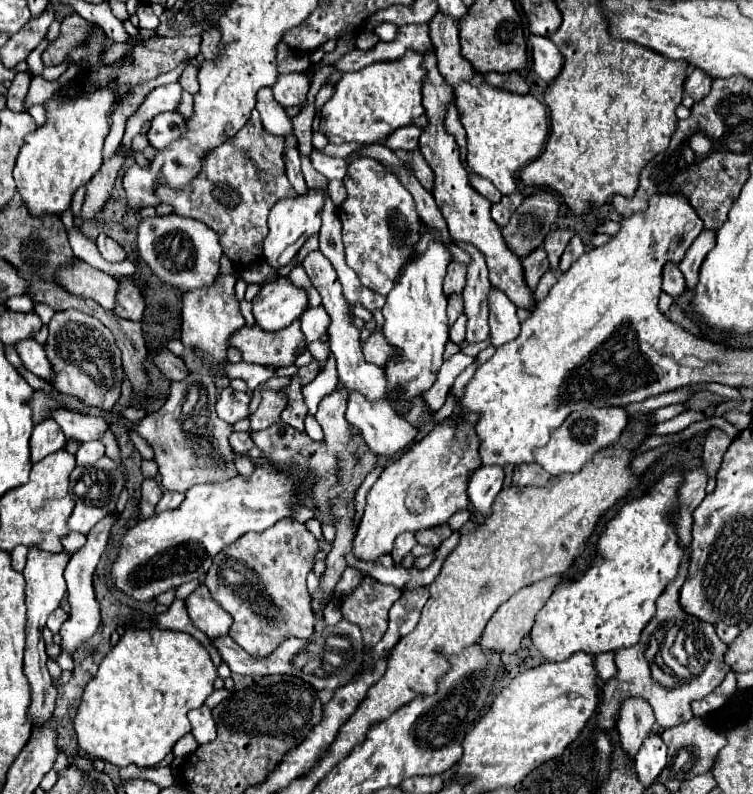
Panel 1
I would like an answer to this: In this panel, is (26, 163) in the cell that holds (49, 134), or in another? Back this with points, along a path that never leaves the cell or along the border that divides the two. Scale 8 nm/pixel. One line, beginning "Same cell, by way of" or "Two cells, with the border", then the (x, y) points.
Same cell, by way of (25, 162)

